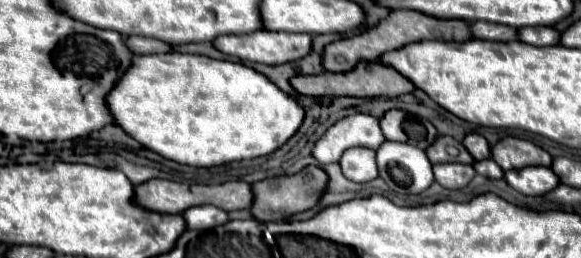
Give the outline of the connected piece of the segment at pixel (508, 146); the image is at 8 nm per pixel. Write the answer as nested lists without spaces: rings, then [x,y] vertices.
[[[503,137],[493,147],[491,157],[503,171],[523,169],[529,165],[543,165],[543,167],[551,165],[551,155],[545,149],[519,137]]]

